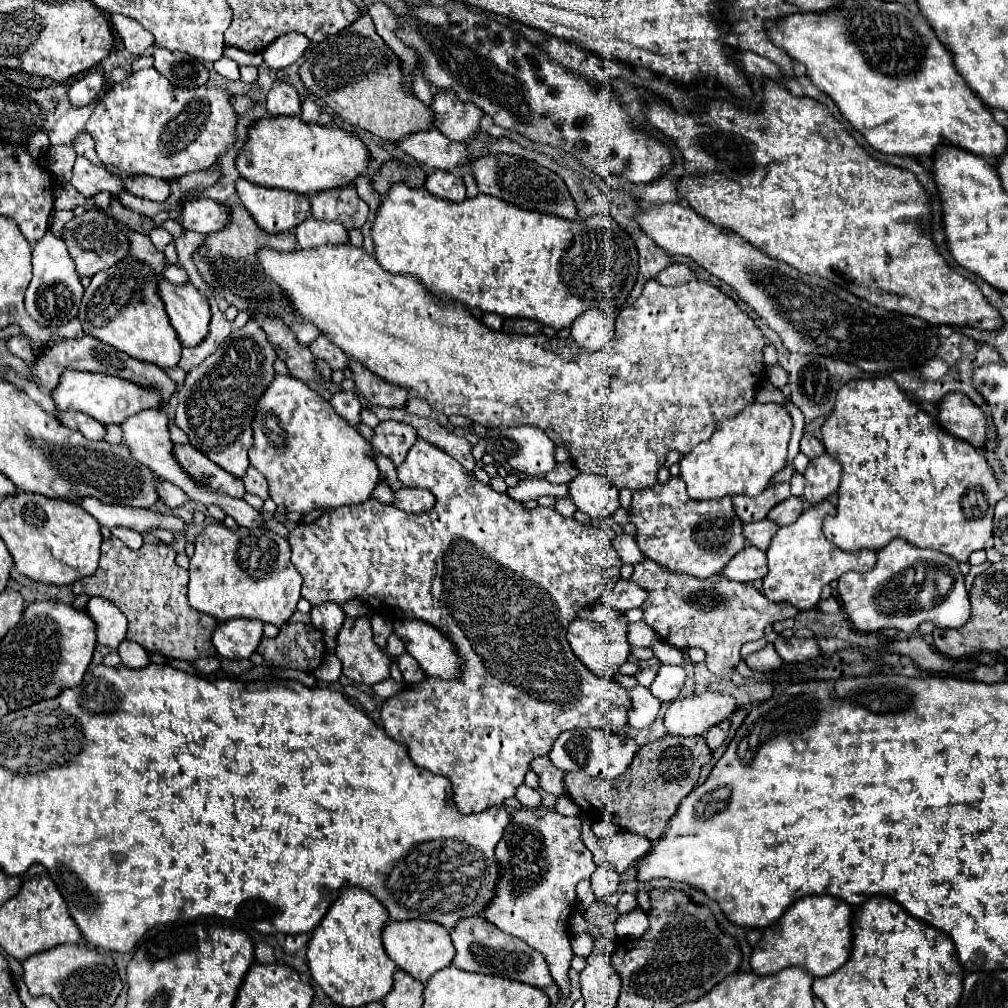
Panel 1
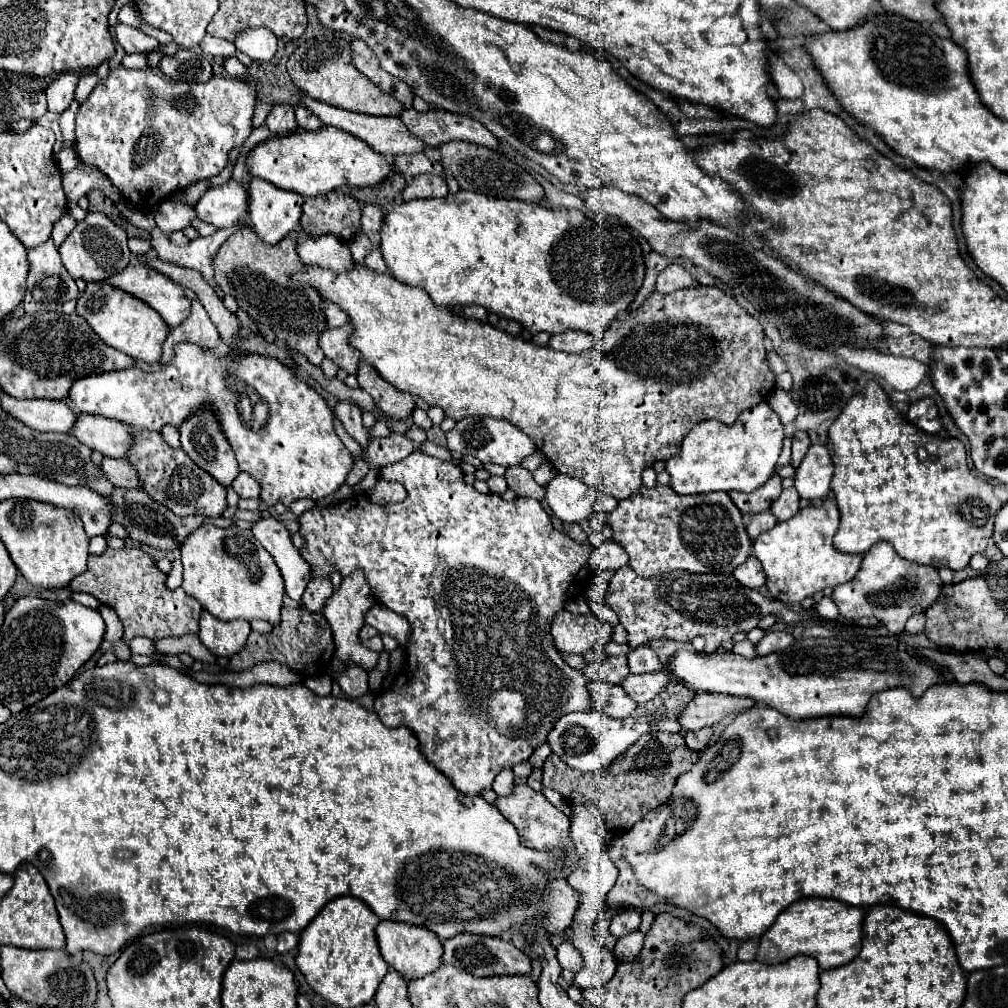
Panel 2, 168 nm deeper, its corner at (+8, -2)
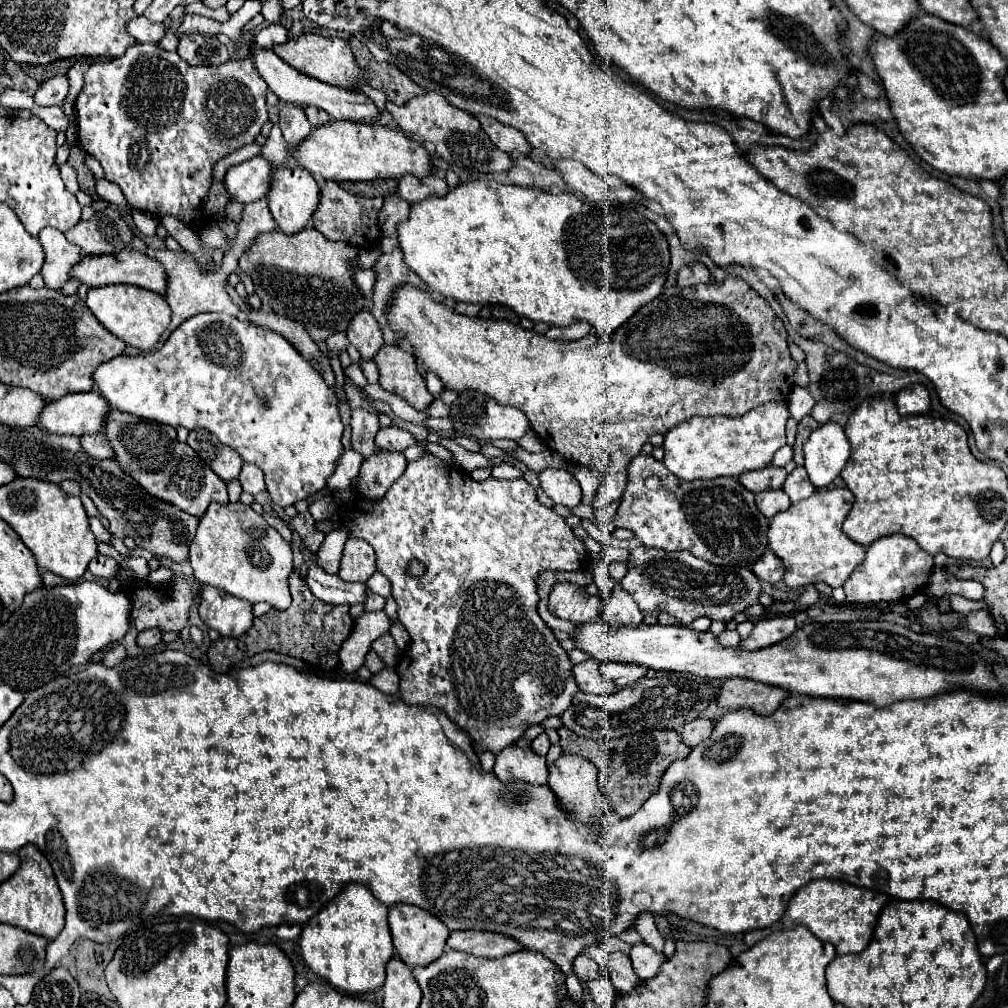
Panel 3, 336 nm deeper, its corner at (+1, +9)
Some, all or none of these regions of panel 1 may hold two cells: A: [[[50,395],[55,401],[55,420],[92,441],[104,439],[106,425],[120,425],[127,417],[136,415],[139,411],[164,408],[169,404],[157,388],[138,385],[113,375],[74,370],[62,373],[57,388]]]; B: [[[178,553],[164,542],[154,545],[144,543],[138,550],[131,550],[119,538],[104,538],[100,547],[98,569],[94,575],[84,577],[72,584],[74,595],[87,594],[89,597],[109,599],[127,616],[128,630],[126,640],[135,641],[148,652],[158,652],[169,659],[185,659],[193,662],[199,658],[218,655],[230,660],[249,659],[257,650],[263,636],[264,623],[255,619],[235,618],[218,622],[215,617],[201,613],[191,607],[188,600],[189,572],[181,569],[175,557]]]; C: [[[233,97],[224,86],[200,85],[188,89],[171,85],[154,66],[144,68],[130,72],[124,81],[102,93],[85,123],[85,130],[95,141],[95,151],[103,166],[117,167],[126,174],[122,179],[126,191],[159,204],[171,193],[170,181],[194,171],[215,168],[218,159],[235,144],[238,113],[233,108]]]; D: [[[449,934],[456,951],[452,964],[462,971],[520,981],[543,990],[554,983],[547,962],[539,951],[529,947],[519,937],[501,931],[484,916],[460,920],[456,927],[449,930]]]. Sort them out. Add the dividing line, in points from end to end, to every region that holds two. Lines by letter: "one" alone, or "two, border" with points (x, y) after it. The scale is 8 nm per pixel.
A: two, border (56, 408), (79, 410), (89, 414), (104, 426)
B: two, border (218, 622), (212, 630), (210, 639), (216, 654)
C: two, border (126, 176), (144, 174), (169, 182)
D: one

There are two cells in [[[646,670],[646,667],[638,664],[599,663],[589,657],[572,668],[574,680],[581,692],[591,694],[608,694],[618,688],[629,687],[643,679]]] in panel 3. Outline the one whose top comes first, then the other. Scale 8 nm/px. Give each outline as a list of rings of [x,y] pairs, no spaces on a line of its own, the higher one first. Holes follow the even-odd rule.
[[[589,658],[585,662],[575,664],[572,668],[574,680],[581,692],[591,694],[608,694],[617,691],[615,684],[600,672],[599,661]]]
[[[605,662],[599,663],[599,666],[600,672],[610,680],[611,684],[615,684],[617,689],[637,683],[637,681],[643,679],[647,672],[646,667],[638,664]]]

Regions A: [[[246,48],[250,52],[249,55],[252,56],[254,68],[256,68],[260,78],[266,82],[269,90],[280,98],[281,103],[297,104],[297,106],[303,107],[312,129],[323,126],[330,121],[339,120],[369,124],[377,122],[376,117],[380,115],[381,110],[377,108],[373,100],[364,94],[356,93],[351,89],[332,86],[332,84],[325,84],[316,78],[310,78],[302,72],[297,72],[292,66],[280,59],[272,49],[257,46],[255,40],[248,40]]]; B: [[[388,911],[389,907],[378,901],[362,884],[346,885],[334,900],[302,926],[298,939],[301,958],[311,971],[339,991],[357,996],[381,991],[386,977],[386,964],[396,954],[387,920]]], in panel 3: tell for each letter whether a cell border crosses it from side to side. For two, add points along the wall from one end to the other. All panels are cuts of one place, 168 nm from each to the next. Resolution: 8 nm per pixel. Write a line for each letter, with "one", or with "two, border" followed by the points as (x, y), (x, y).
A: two, border (303, 107), (305, 105), (318, 107), (331, 120)
B: one

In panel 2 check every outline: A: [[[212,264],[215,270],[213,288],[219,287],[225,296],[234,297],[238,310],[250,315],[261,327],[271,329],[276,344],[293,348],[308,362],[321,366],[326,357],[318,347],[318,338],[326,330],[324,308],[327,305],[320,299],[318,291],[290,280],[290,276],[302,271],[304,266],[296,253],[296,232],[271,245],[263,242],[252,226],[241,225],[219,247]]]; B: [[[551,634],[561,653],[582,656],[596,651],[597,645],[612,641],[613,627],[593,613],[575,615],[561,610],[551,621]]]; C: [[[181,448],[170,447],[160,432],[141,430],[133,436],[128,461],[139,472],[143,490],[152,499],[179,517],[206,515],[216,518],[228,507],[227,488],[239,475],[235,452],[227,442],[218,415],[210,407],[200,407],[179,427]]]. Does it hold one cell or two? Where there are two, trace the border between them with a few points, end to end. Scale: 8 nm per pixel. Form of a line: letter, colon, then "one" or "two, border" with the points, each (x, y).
A: one
B: one
C: two, border (180, 449), (203, 469), (226, 488)

